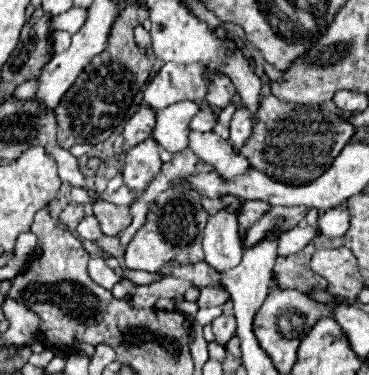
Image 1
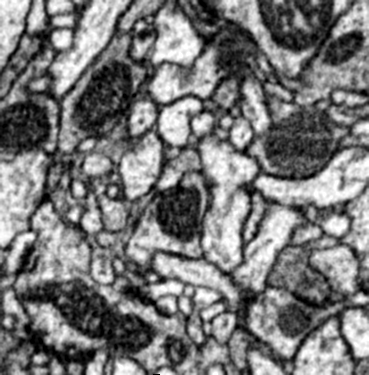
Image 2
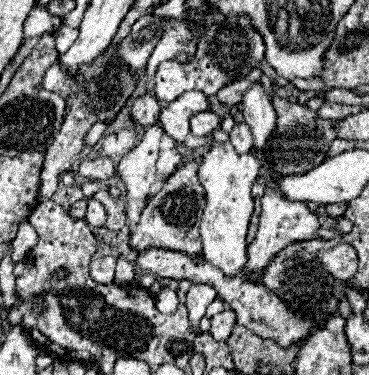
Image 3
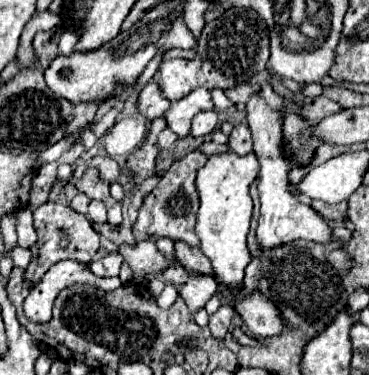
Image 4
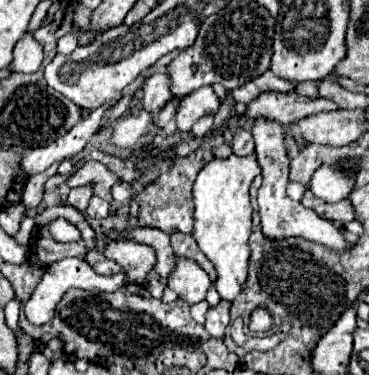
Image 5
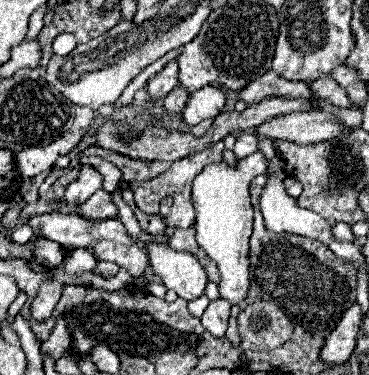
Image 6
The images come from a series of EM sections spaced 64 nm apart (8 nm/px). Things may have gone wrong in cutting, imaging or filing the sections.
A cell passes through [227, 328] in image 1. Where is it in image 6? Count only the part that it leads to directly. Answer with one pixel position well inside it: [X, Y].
[215, 320]

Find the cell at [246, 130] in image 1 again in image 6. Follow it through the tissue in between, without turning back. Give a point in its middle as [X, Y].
[247, 143]

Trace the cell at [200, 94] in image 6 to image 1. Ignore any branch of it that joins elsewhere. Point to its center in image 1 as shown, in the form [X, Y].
[172, 126]

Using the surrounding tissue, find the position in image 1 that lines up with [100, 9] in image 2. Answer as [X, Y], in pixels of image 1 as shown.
[100, 9]

